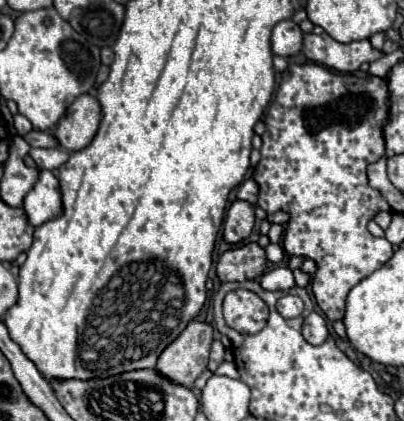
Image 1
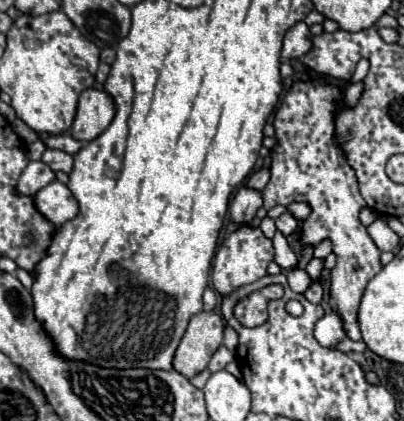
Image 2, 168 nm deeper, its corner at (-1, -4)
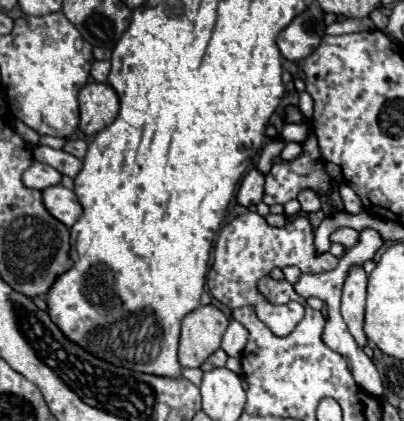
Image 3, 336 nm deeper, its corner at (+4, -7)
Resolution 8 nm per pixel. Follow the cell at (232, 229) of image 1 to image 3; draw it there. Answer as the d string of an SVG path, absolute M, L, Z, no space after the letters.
M252 168L242 178L236 198L242 206L250 206L250 204L262 202L262 196L264 196L264 176L262 176L262 172L258 172L258 168Z

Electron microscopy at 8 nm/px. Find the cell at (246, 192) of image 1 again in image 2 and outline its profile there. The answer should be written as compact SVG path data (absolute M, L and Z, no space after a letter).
M261 169L261 171L255 171L255 173L249 177L249 181L247 181L245 185L247 185L249 189L263 191L265 185L267 185L267 181L269 181L269 171L267 171L267 169Z

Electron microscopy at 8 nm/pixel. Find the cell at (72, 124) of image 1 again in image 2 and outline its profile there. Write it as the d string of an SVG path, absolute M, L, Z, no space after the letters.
M85 89L77 103L77 115L71 125L71 135L81 141L93 141L101 135L115 117L115 105L105 91Z

